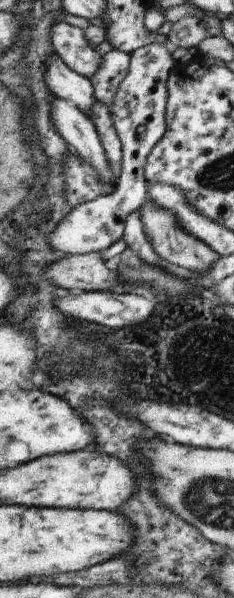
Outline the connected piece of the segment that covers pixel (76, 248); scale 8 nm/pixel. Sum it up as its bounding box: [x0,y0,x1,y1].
[46,44,176,255]

